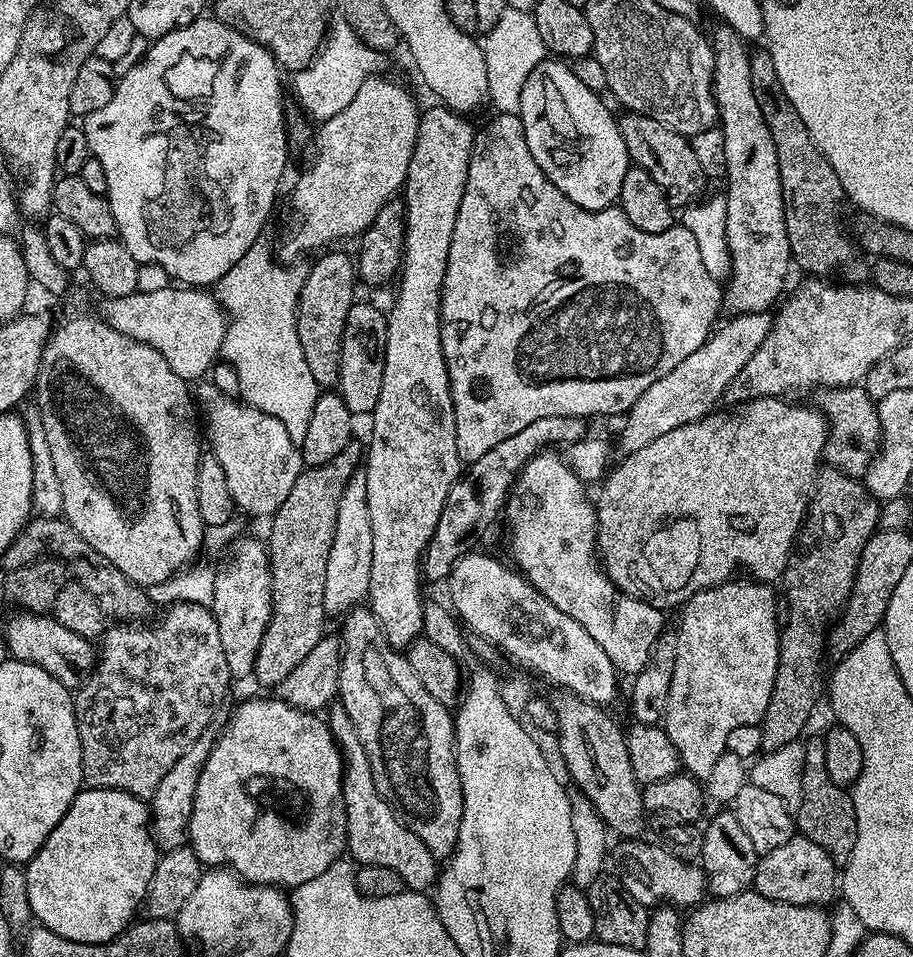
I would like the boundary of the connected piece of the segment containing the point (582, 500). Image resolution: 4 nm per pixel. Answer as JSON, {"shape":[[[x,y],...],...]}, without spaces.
{"shape":[[[543,450],[530,457],[514,485],[514,491],[506,501],[508,552],[512,555],[511,563],[515,571],[530,581],[538,594],[554,602],[554,606],[558,606],[562,614],[570,614],[570,618],[574,618],[574,622],[578,622],[582,630],[586,630],[586,634],[590,634],[590,638],[594,638],[594,642],[598,642],[598,646],[606,650],[617,673],[624,675],[625,672],[625,677],[631,678],[637,676],[642,666],[646,666],[652,644],[665,631],[666,624],[656,620],[655,611],[648,610],[644,617],[630,617],[628,628],[616,628],[618,590],[600,563],[596,547],[596,506],[591,499],[588,501],[587,490],[586,484],[578,479],[559,451]]]}

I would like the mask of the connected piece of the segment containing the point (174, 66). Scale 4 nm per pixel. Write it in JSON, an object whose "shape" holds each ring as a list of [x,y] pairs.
{"shape":[[[197,18],[194,22],[190,22],[186,26],[182,26],[178,30],[170,30],[170,34],[158,37],[157,40],[151,41],[147,46],[147,50],[141,55],[140,59],[132,69],[124,75],[121,75],[116,82],[116,93],[114,98],[110,98],[110,102],[106,102],[106,106],[102,106],[102,110],[94,110],[94,114],[83,117],[82,127],[86,134],[86,142],[90,146],[92,156],[98,158],[98,162],[102,162],[102,170],[106,170],[106,190],[108,205],[114,214],[114,218],[118,222],[124,220],[144,220],[144,236],[148,240],[156,240],[156,244],[160,247],[160,256],[158,262],[162,266],[162,270],[166,270],[166,274],[173,281],[179,282],[184,286],[212,286],[216,281],[221,280],[229,270],[236,265],[240,259],[246,254],[246,250],[250,250],[250,246],[254,246],[260,239],[260,231],[264,228],[264,223],[268,220],[268,215],[272,212],[272,206],[276,202],[276,191],[280,188],[280,179],[284,176],[284,167],[288,164],[288,148],[290,149],[290,141],[288,138],[288,130],[286,127],[286,116],[284,120],[284,92],[280,89],[280,75],[282,69],[276,63],[276,59],[272,57],[272,53],[265,50],[265,48],[256,44],[250,38],[246,38],[238,30],[234,30],[230,26],[226,26],[221,20],[215,18]]]}

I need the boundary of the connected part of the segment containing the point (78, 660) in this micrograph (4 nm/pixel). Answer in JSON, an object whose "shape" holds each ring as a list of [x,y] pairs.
{"shape":[[[13,611],[13,616],[4,624],[4,644],[8,647],[7,655],[14,660],[38,666],[46,670],[62,686],[70,690],[79,689],[80,685],[92,675],[96,667],[97,649],[93,641],[74,634],[74,630],[66,630],[62,622],[55,620],[51,614],[39,612]]]}

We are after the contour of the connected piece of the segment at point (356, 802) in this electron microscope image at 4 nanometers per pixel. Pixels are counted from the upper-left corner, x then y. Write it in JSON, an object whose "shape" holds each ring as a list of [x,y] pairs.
{"shape":[[[342,706],[329,707],[326,723],[344,758],[344,805],[348,827],[346,848],[351,859],[360,866],[386,866],[386,870],[394,870],[394,874],[403,878],[411,891],[427,893],[438,879],[437,857],[422,846],[422,838],[407,828],[397,809],[390,807],[382,794],[378,794],[378,786],[374,786],[374,774],[370,770],[370,758],[366,758],[366,750],[358,738],[358,730],[354,730],[354,722],[350,722],[350,714],[346,714]]]}

